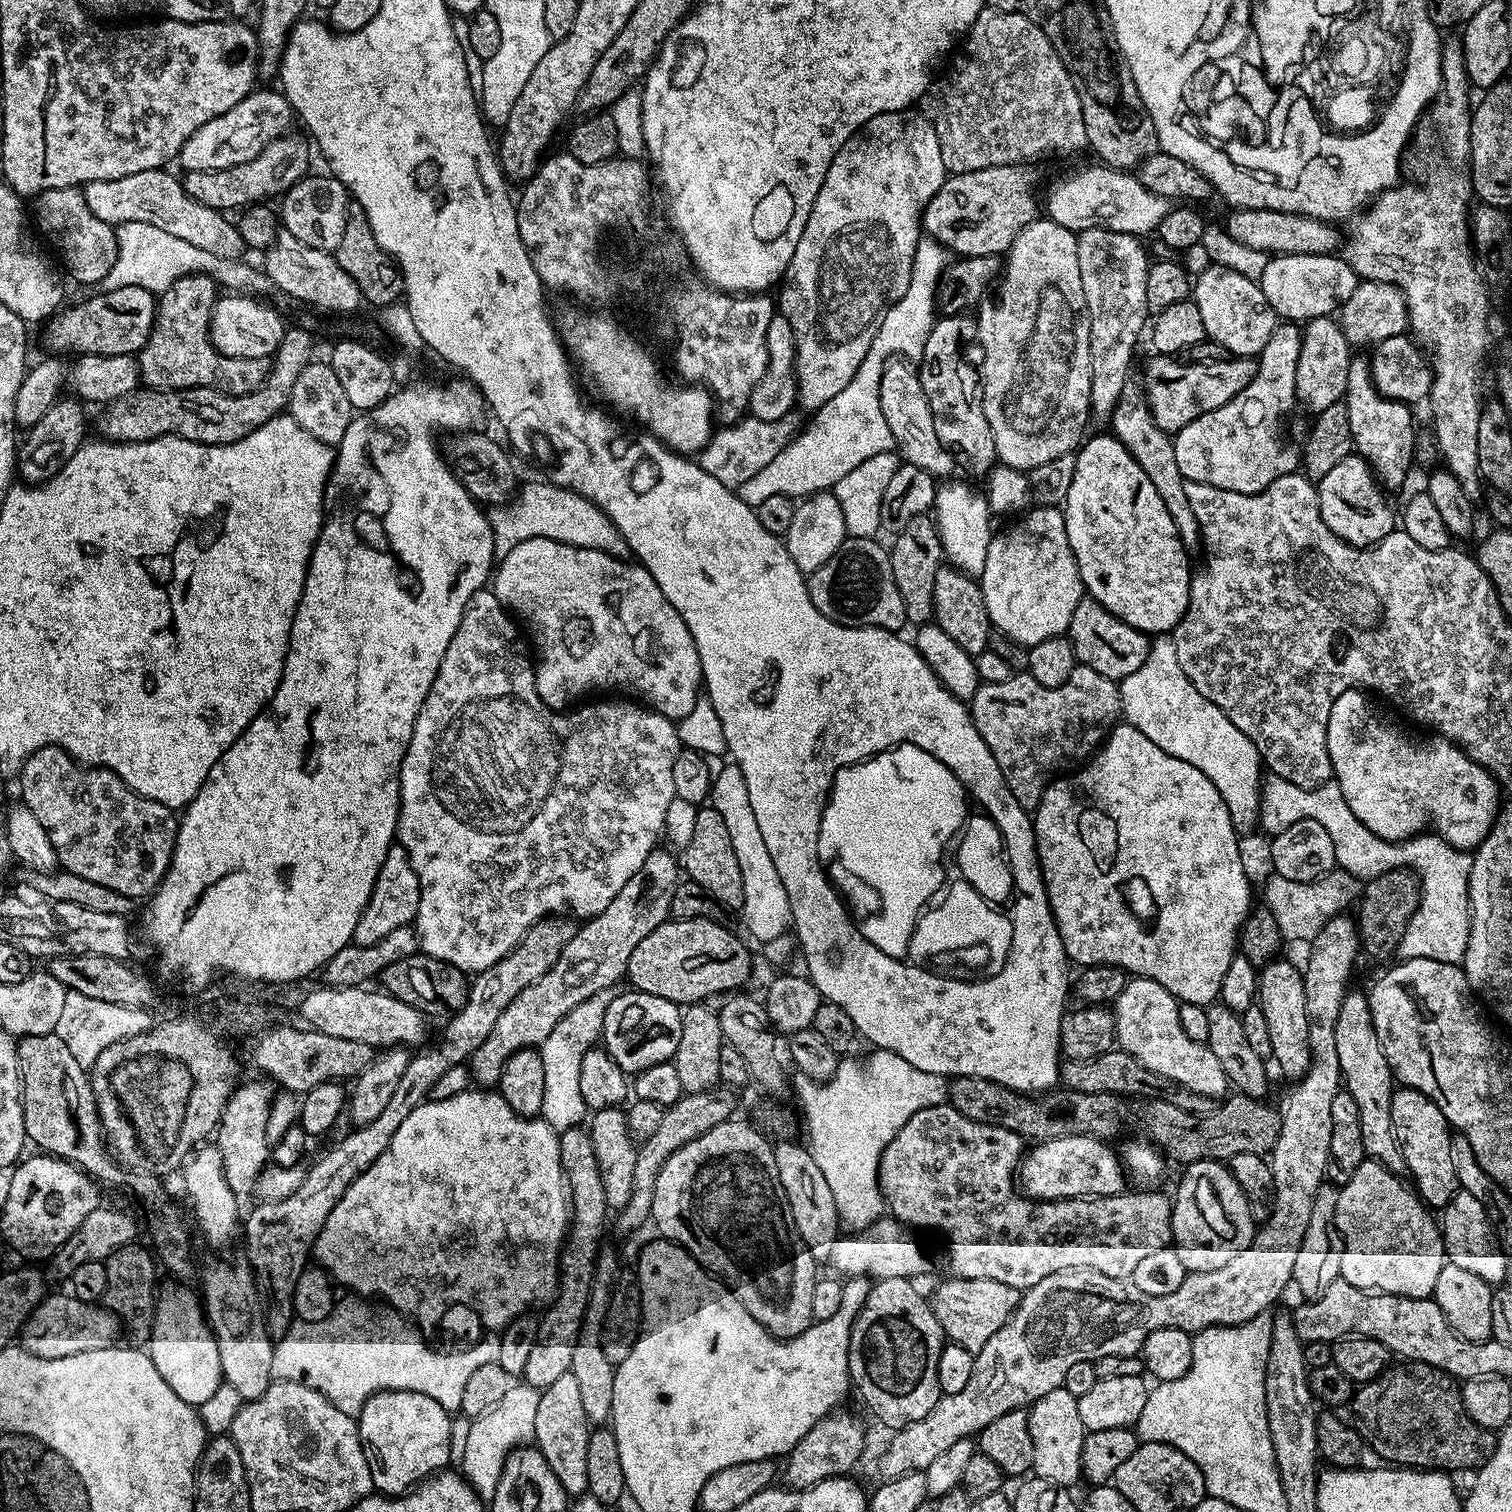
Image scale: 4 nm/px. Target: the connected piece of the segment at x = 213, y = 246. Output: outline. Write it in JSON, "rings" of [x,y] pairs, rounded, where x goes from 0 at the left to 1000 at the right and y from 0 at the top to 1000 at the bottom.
{"rings":[[[108,111],[83,115],[83,118],[77,119],[61,119],[55,122],[54,126],[57,136],[60,136],[60,139],[62,139],[62,142],[71,148],[99,147],[99,149],[104,149],[104,152],[110,152],[110,155],[121,157],[126,160],[126,163],[132,163],[144,171],[158,172],[162,169],[160,155],[157,155],[155,147],[153,145],[151,146],[146,138],[134,136],[134,134],[126,131],[120,117],[113,116]]]}

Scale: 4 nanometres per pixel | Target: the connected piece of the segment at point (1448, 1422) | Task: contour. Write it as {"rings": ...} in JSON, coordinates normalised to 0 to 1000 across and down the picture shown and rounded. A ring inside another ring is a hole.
{"rings":[[[943,901],[921,901],[911,911],[896,919],[893,929],[893,933],[897,936],[896,944],[903,956],[919,969],[958,975],[973,974],[989,961],[990,948],[979,944],[970,935],[966,919],[962,910]]]}

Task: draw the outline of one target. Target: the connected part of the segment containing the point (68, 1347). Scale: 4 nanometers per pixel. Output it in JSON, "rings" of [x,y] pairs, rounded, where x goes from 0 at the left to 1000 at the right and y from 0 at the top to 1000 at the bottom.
{"rings":[[[30,856],[21,868],[12,884],[13,891],[28,898],[46,898],[46,896],[57,896],[57,893],[70,893],[81,884],[79,873],[65,862],[58,862],[51,857]]]}

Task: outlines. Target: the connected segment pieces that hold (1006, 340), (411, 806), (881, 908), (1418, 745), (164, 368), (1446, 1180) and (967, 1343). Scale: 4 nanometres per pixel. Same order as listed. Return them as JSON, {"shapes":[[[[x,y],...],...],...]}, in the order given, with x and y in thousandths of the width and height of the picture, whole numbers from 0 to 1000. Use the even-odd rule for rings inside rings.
{"shapes":[[[[687,144],[675,153],[663,175],[663,182],[660,185],[661,196],[647,202],[648,212],[646,211],[644,214],[645,222],[648,222],[648,233],[651,235],[651,239],[647,241],[648,253],[651,258],[651,273],[652,279],[655,279],[655,284],[657,287],[659,305],[663,309],[672,310],[678,313],[682,312],[684,308],[689,308],[689,306],[697,306],[697,303],[702,303],[702,300],[712,299],[718,288],[717,282],[719,282],[720,278],[721,278],[721,210],[718,205],[718,194],[716,194],[716,181],[713,179],[712,157],[712,154],[692,144]]],[[[318,390],[313,393],[306,406],[306,411],[303,411],[303,417],[300,417],[300,422],[298,422],[298,427],[295,427],[295,433],[292,433],[292,440],[290,440],[287,454],[284,454],[284,459],[282,459],[279,470],[276,470],[274,485],[265,507],[265,538],[262,544],[262,556],[269,562],[271,573],[274,578],[276,578],[278,584],[274,609],[275,618],[280,632],[300,638],[308,644],[320,643],[335,634],[335,631],[339,630],[355,608],[360,608],[363,604],[372,604],[373,600],[376,600],[375,603],[381,607],[397,606],[401,599],[406,597],[409,589],[411,589],[411,586],[422,578],[425,570],[427,570],[432,561],[435,560],[436,556],[434,555],[436,553],[437,555],[439,550],[440,536],[443,536],[443,530],[447,528],[446,504],[451,497],[447,479],[437,471],[431,470],[423,465],[389,466],[387,468],[378,470],[382,471],[376,470],[375,472],[362,468],[354,456],[353,437],[347,421],[345,418],[344,421],[343,417],[342,411],[329,398],[327,392]]],[[[589,491],[589,493],[586,496],[581,496],[581,499],[566,500],[566,503],[558,503],[558,505],[553,505],[553,508],[550,508],[550,513],[548,513],[548,521],[545,521],[545,529],[542,529],[542,542],[540,542],[540,574],[542,574],[542,579],[545,579],[545,585],[548,585],[548,590],[553,593],[553,598],[556,598],[556,603],[558,603],[558,608],[561,608],[561,614],[563,614],[563,616],[566,616],[566,619],[569,619],[569,622],[571,622],[574,627],[582,627],[582,632],[587,632],[587,635],[599,634],[599,625],[595,624],[591,626],[583,626],[583,620],[579,617],[579,614],[603,615],[609,606],[609,601],[614,598],[613,595],[619,589],[621,591],[625,587],[624,560],[628,557],[630,558],[631,554],[640,542],[642,540],[640,532],[642,532],[642,527],[638,523],[636,517],[631,515],[630,510],[623,507],[623,504],[618,501],[618,499],[612,499],[612,496],[602,491]]],[[[899,455],[885,459],[877,480],[882,518],[888,522],[896,541],[915,556],[933,556],[946,549],[959,560],[976,562],[986,549],[993,532],[993,522],[989,515],[952,485],[931,487],[904,462]]],[[[136,182],[118,184],[109,193],[105,194],[103,202],[103,212],[97,229],[91,234],[93,251],[99,257],[113,258],[114,257],[138,257],[149,260],[150,262],[159,262],[169,259],[175,255],[179,244],[175,237],[160,237],[147,234],[142,228],[138,219],[140,212],[140,203],[144,198],[144,188]]],[[[928,718],[924,719],[921,723],[919,739],[922,742],[923,755],[931,772],[931,777],[934,778],[933,782],[936,788],[945,800],[954,800],[966,786],[964,776],[962,776],[962,766],[959,766],[959,753],[961,749],[958,740],[946,726],[943,726],[943,724]]],[[[652,845],[626,846],[615,857],[616,868],[619,870],[622,880],[629,888],[636,890],[644,896],[648,894],[653,886],[660,882],[660,880],[663,880],[664,875],[671,869],[675,862],[675,853],[665,851],[665,848],[657,848]]]]}

